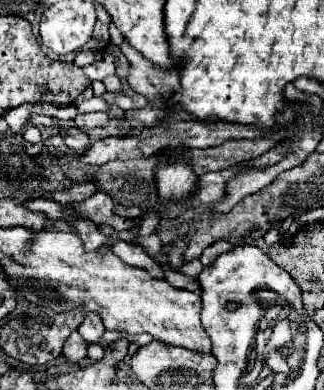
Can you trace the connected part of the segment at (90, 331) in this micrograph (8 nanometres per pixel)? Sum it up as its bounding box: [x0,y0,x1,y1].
[79,316,105,344]

